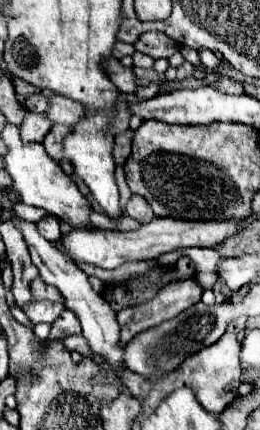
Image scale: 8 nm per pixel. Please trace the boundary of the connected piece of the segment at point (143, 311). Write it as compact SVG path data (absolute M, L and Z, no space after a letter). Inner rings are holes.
M176 281L160 289L152 299L118 311L116 313L120 325L118 345L124 347L140 331L156 327L168 319L174 319L178 313L198 303L200 297L202 287L196 281Z

